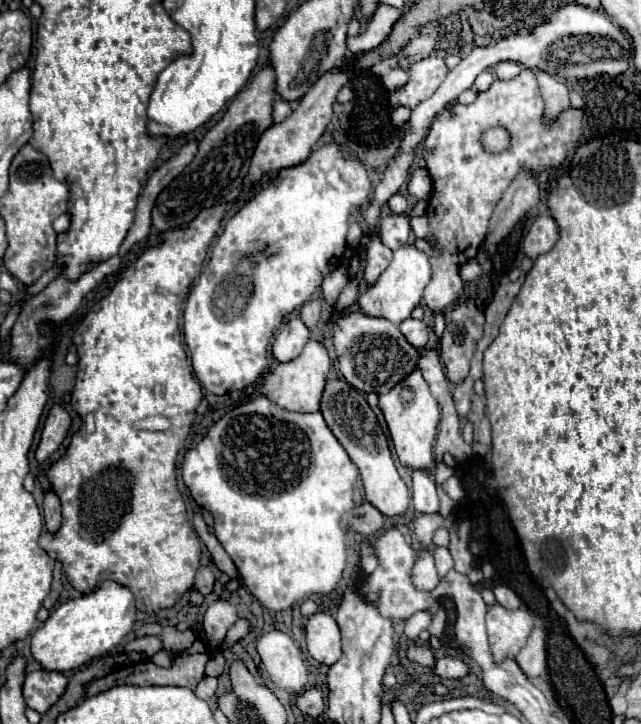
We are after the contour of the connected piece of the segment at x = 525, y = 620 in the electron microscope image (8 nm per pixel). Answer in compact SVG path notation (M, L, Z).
M496 603L487 611L489 645L497 659L515 657L527 643L533 628L531 611L522 606L517 611L506 610Z

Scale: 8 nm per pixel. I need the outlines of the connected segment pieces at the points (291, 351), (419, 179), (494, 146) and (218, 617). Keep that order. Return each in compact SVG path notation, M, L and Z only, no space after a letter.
M299 317L289 319L279 329L279 333L275 335L275 341L273 341L273 357L279 363L293 361L301 353L301 349L307 343L309 337L311 337L311 331L301 323Z
M417 167L413 173L411 173L411 179L407 183L407 189L409 193L417 199L417 201L429 201L431 197L431 191L433 191L433 183L431 183L431 177L427 173L427 169L423 167Z
M489 127L481 135L481 145L485 147L487 153L501 153L501 151L509 149L511 135L509 135L509 131L505 127Z
M223 599L213 601L213 603L207 607L205 615L203 615L203 627L205 627L205 633L207 633L209 645L217 647L217 645L225 639L229 627L231 627L237 619L239 619L239 617L237 617L235 605L231 605L229 601L223 601Z

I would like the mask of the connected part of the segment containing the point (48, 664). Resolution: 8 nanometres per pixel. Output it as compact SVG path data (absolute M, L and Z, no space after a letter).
M101 583L101 589L83 595L79 599L71 599L63 605L59 605L45 623L41 623L41 627L31 635L31 655L33 659L47 671L71 671L81 667L83 663L91 661L93 657L99 657L103 653L109 653L115 645L119 645L119 641L131 631L133 621L135 621L135 603L133 603L133 593L127 587L121 587L117 583Z

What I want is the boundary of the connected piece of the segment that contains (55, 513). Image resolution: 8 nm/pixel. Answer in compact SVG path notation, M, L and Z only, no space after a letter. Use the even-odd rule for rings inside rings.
M55 491L45 493L43 501L43 517L45 517L45 527L49 531L57 531L61 525L61 501Z

